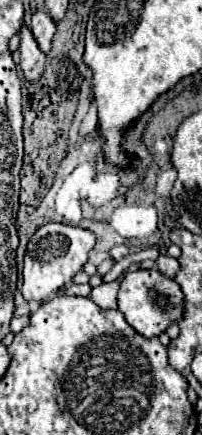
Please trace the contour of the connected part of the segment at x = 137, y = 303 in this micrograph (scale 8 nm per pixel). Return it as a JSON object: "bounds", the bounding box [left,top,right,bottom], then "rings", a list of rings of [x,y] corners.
{"bounds":[119,269,183,337],"rings":[[[137,269],[133,273],[127,273],[121,279],[119,289],[119,311],[125,315],[125,321],[143,337],[157,337],[167,329],[167,325],[181,319],[183,313],[183,297],[181,289],[177,289],[177,283],[165,275],[161,275],[157,269]]]}

